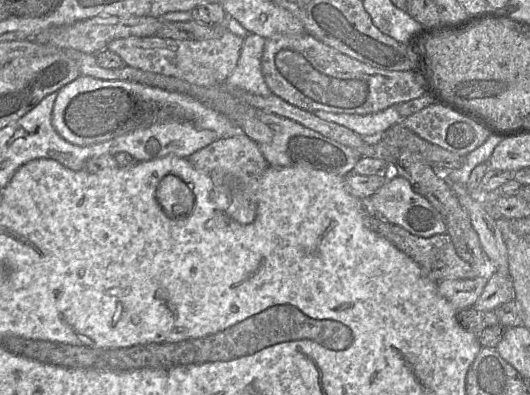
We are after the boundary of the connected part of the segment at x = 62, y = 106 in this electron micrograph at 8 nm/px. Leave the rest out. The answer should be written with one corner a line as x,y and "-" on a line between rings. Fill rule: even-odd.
79,75
57,91
52,112
52,124
59,135
77,146
89,146
106,142
139,129
164,123
184,123
199,130
210,130
217,134
217,140
245,135
244,130
226,115
212,107
177,91
168,91
137,82
102,80
92,76

